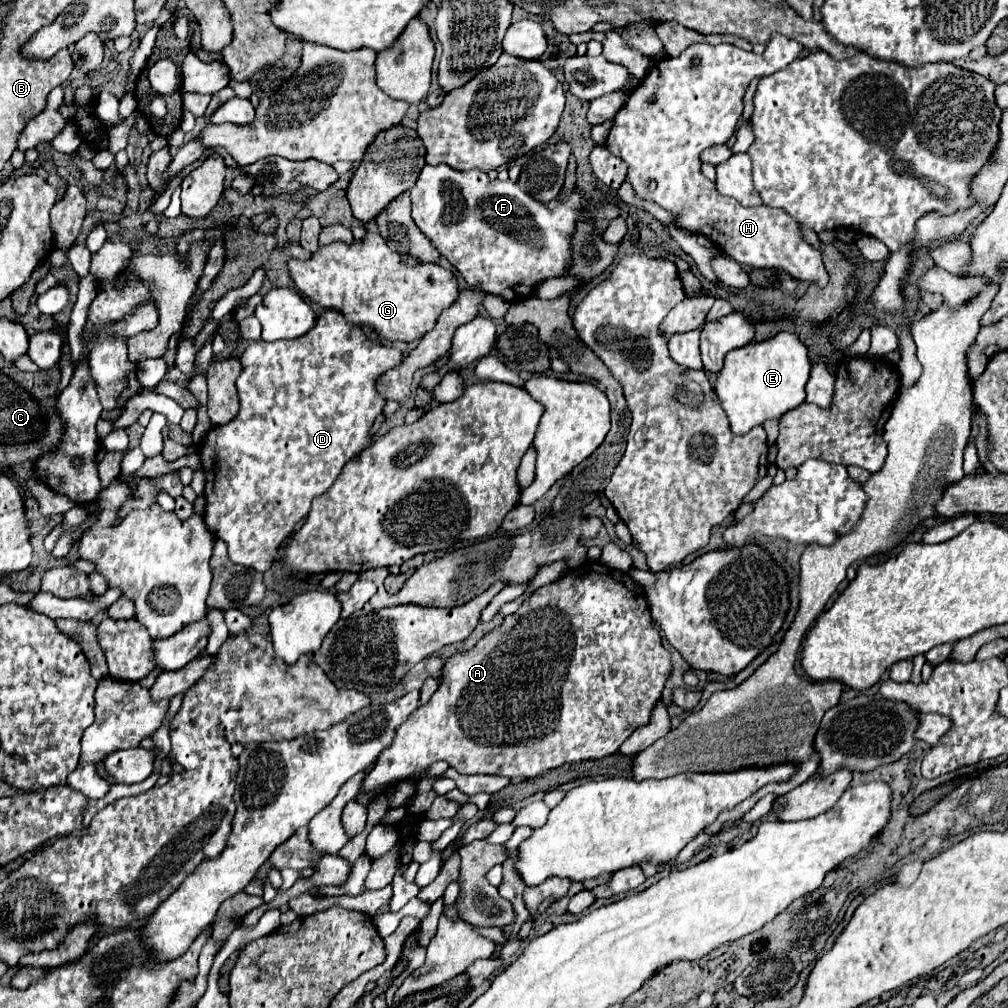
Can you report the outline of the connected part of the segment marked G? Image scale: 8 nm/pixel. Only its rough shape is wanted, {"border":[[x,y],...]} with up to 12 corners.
{"border":[[363,242],[291,260],[301,294],[417,342],[459,298],[453,270]]}

